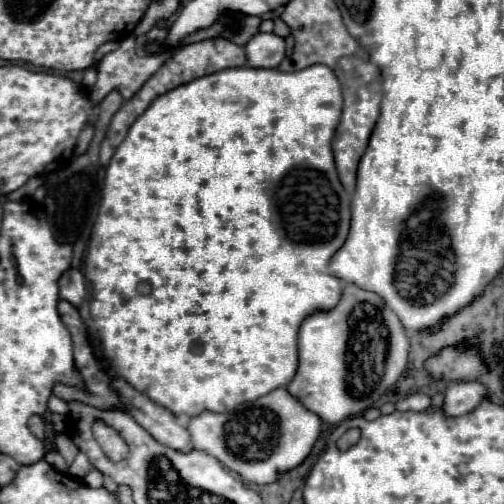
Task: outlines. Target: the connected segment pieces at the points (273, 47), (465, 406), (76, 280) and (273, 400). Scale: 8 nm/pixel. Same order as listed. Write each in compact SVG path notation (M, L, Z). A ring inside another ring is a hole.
M256 33L256 37L252 37L252 41L248 41L244 49L248 67L264 67L264 69L278 67L286 53L284 39L274 33Z
M482 383L448 385L448 389L444 393L442 413L446 417L462 417L462 415L474 411L486 397L488 397L488 387Z
M68 269L60 279L58 279L58 289L60 289L60 299L72 301L72 305L82 307L86 301L86 283L84 275L78 269Z
M278 387L248 405L240 405L236 411L222 415L204 411L190 421L192 429L188 423L188 431L192 433L196 449L206 451L228 469L258 485L272 483L280 473L296 469L312 451L322 425L322 419L296 401L284 387Z

